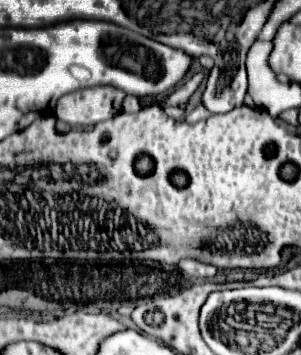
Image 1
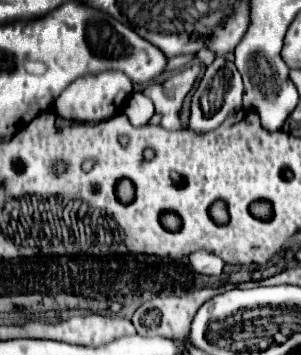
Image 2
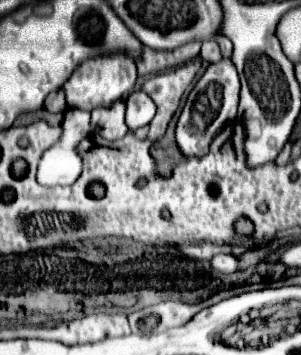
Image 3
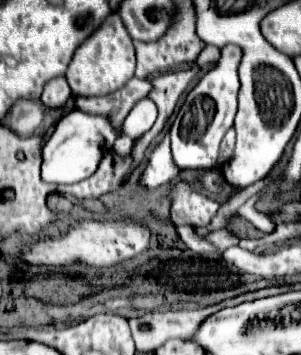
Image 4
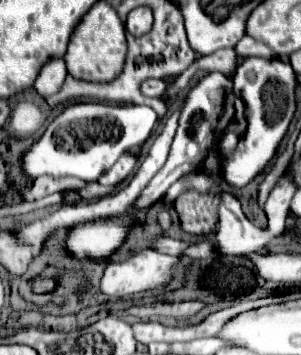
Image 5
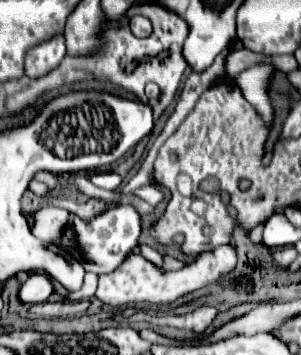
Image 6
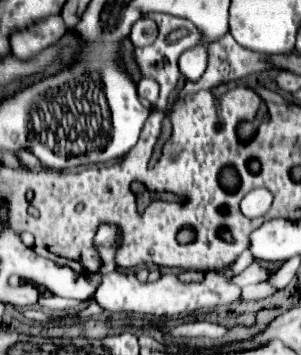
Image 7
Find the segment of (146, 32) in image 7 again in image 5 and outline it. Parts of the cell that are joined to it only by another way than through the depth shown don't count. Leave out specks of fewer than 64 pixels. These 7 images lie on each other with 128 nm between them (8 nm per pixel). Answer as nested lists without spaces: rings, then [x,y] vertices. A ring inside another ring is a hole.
[[[134,8],[134,10],[128,14],[126,30],[128,30],[132,36],[142,36],[142,34],[146,34],[150,28],[152,28],[152,10],[150,10],[150,8]]]

